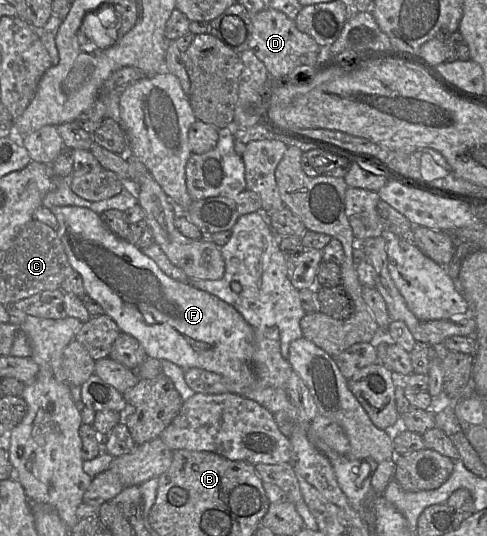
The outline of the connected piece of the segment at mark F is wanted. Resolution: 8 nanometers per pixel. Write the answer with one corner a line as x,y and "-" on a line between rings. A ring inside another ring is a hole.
56,206
50,211
58,221
56,233
60,238
68,261
82,279
86,294
97,301
104,313
112,318
120,331
136,338
147,357
168,360
183,370
199,368
220,374
236,384
242,384
242,397
257,402
275,419
280,431
289,438
291,427
298,421
298,410
283,388
263,386
257,379
252,363
254,328
231,305
214,295
193,287
188,281
175,280
166,275
154,260
146,256
128,240
120,239
105,225
100,215
78,206

